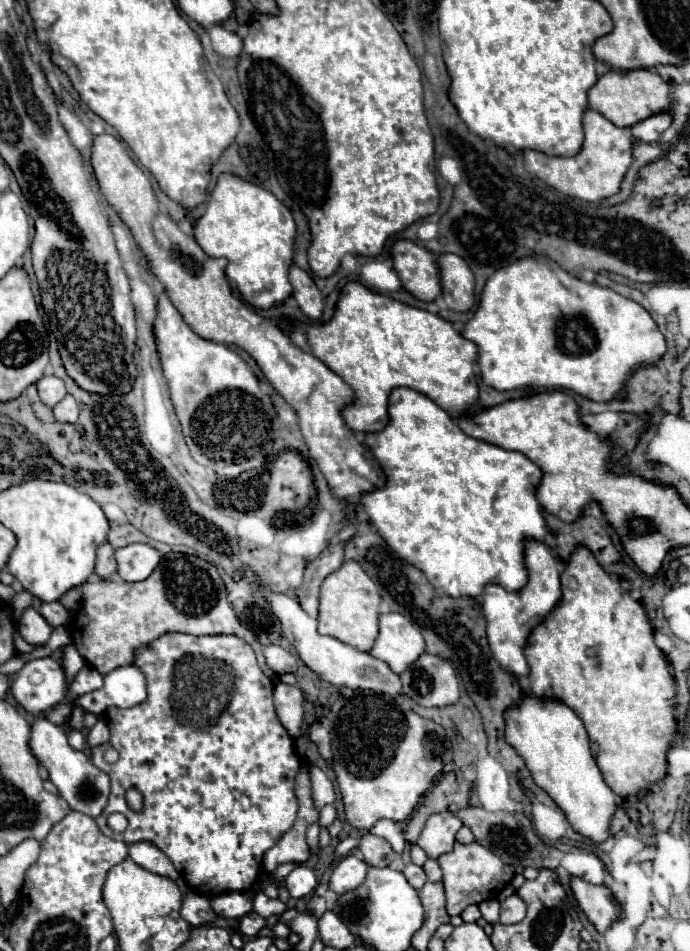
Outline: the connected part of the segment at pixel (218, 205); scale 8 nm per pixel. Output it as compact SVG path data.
M223 174L211 192L207 212L195 224L195 240L205 254L227 258L227 278L251 306L269 310L285 302L293 288L289 268L293 264L295 222L283 202L269 190L249 184L233 174Z

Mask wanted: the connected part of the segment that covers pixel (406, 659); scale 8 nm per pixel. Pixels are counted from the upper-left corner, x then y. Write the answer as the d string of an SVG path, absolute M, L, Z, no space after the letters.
M399 612L379 616L379 636L369 650L373 658L383 660L395 674L401 674L425 652L419 626Z

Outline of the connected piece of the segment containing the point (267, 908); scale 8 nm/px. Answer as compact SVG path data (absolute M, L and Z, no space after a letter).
M263 892L257 894L253 908L255 908L255 912L285 912L285 910L287 910L285 902L281 902L279 898L277 898L277 900L271 900L271 898L265 896Z

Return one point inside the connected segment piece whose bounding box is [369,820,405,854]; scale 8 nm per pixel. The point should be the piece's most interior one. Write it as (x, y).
(391, 831)

